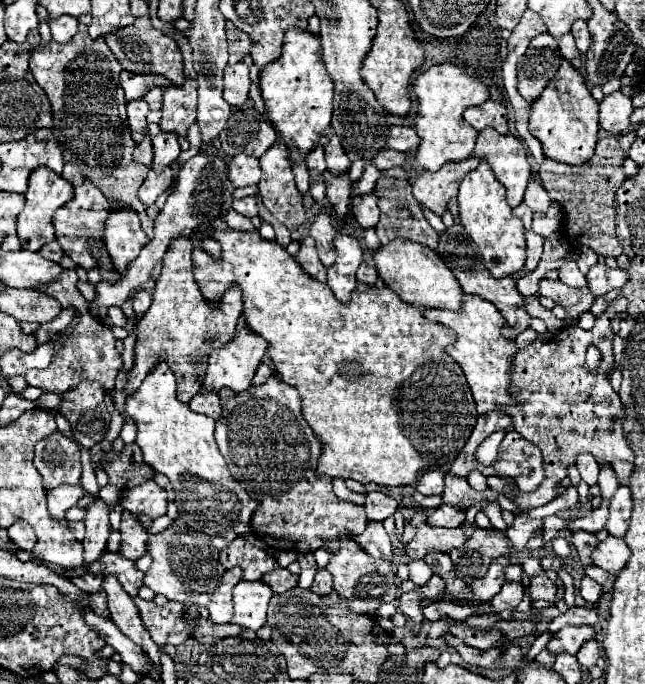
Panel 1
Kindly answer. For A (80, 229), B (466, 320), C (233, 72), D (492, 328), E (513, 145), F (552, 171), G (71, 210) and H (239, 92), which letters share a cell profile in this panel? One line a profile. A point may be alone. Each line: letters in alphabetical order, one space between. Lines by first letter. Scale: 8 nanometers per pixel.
A G
B D
C H
E
F

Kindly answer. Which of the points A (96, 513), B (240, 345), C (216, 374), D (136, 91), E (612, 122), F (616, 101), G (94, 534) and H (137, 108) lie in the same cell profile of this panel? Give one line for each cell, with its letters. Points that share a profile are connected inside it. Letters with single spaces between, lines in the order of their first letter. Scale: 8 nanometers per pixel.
A G
B C
D
E F
H

